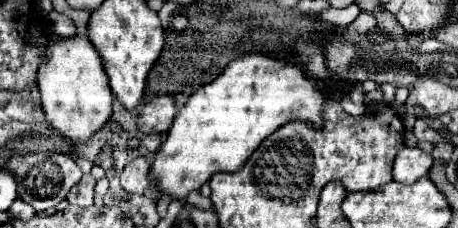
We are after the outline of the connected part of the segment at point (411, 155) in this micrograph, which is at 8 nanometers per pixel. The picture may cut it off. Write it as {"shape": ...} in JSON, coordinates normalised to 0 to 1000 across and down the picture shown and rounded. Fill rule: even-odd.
{"shape":[[[880,649],[858,711],[858,789],[876,807],[902,807],[906,789],[937,763],[945,719],[941,675],[915,649]]]}

